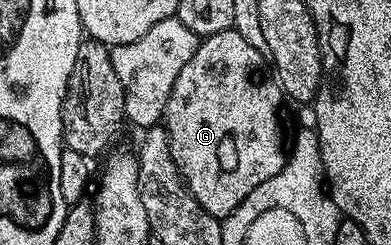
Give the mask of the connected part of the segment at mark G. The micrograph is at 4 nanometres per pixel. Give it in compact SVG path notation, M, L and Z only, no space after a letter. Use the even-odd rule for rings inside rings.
M234 28L218 31L203 38L197 44L194 55L178 79L174 79L174 91L164 108L162 124L168 131L168 142L174 163L194 199L210 215L221 219L229 217L266 179L278 175L286 160L286 137L280 134L280 101L282 90L264 70L265 54L262 54Z

